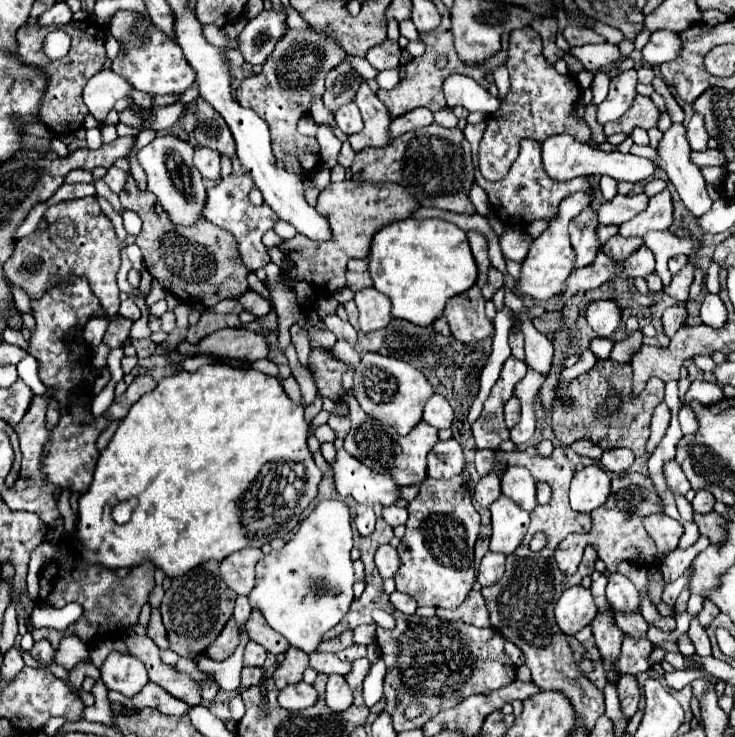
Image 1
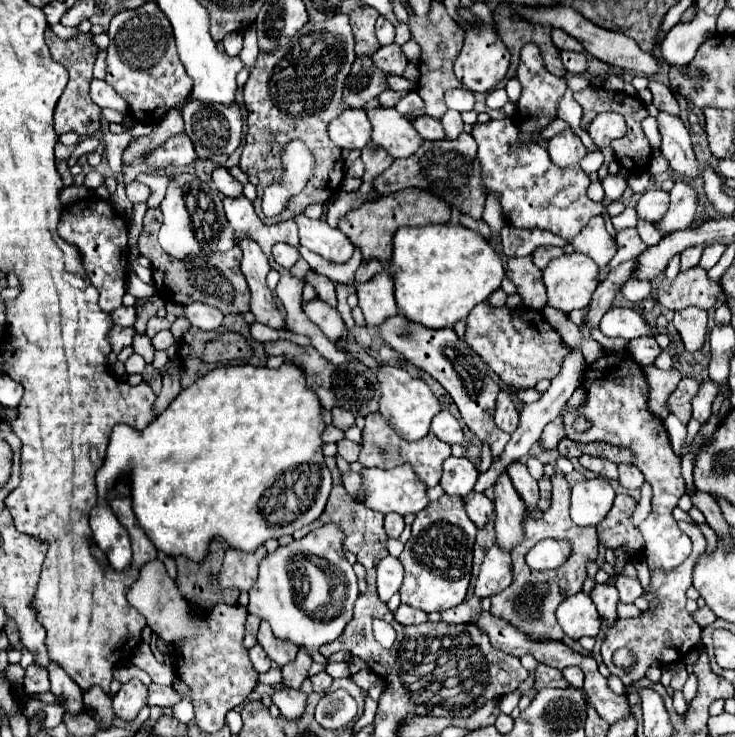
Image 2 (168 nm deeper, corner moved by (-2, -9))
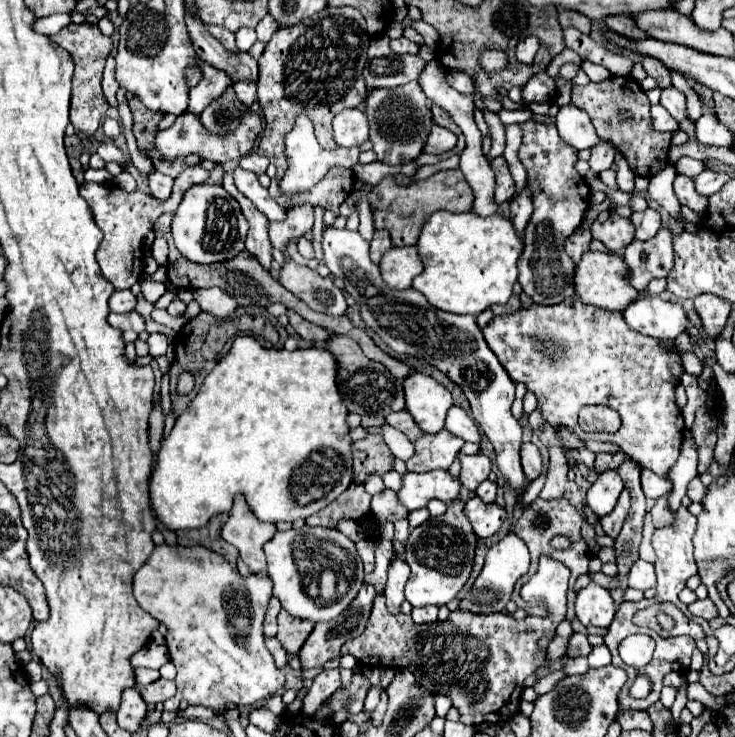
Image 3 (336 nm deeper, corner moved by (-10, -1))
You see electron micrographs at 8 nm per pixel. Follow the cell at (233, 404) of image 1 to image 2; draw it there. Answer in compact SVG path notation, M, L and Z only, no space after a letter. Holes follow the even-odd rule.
M284 362L278 368L244 364L210 370L182 390L176 400L144 428L144 432L126 424L114 428L106 462L96 478L100 502L90 512L90 526L98 548L108 556L114 570L124 570L130 564L132 550L128 532L106 504L106 494L120 474L130 476L134 514L142 530L154 546L168 556L184 554L194 562L202 562L214 536L220 536L224 546L254 552L270 538L280 538L292 534L298 526L312 524L324 512L332 488L332 476L322 454L324 428L322 404L306 384L306 374L300 366Z

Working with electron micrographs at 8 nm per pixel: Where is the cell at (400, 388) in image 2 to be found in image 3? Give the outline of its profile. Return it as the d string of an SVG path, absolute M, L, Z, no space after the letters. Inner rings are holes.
M412 372L404 378L404 400L414 422L424 432L438 432L444 428L446 410L452 406L452 394L432 376Z

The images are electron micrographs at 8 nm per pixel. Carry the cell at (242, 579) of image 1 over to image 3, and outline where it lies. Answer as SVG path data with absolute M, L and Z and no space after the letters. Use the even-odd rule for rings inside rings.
M242 498L234 500L234 508L230 512L228 522L222 526L222 538L236 546L242 562L248 566L252 574L266 574L266 558L262 546L274 538L276 524L258 522L254 514L250 514L246 502Z

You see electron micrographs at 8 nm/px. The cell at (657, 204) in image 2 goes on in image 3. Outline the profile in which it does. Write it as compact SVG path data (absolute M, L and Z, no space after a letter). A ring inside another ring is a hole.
M676 176L676 180L674 180L674 192L676 192L676 198L680 200L682 206L688 206L688 208L692 208L696 212L704 212L706 210L706 196L696 194L692 178L688 178L688 176Z

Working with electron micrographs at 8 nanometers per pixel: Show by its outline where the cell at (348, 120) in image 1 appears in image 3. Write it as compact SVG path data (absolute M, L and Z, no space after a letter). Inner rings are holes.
M360 108L352 110L342 110L334 120L334 140L338 146L360 146L362 142L368 140L368 116Z

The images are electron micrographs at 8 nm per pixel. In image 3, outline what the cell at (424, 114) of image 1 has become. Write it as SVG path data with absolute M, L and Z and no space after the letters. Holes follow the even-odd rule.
M434 106L434 108L432 108L432 116L434 116L434 122L436 122L438 126L444 126L444 128L452 130L456 136L460 136L460 134L462 134L462 132L458 130L458 126L452 122L450 114L446 114L446 110L444 110L444 108L440 108L440 106Z

